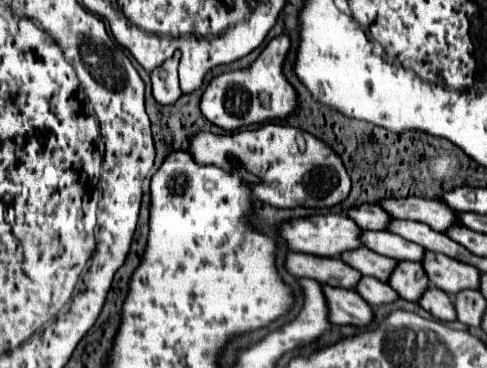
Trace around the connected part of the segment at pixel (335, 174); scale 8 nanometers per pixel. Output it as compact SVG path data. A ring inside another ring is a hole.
M267 123L267 125L261 125L259 129L233 131L233 133L223 133L223 135L197 133L189 139L189 153L199 165L215 165L227 173L233 171L233 161L229 159L229 155L233 155L245 167L245 171L259 177L259 183L249 185L255 199L269 203L273 207L317 207L317 209L323 209L323 207L333 207L333 205L341 203L349 195L349 189L351 189L351 179L345 171L341 157L325 141L317 139L311 133L305 133L307 147L305 147L305 151L301 151L297 145L297 139L295 139L297 133L299 133L299 129L289 127L289 125L277 125L277 123Z

